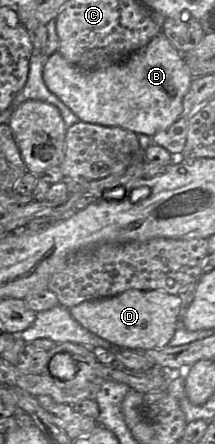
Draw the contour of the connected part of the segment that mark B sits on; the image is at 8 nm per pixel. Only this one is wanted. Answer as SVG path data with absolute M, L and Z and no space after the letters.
M163 32L151 39L145 46L132 52L125 59L97 69L84 69L67 61L58 51L47 57L43 68L43 80L73 113L84 122L119 126L148 136L168 128L181 115L183 97L193 80L189 68L180 53Z

